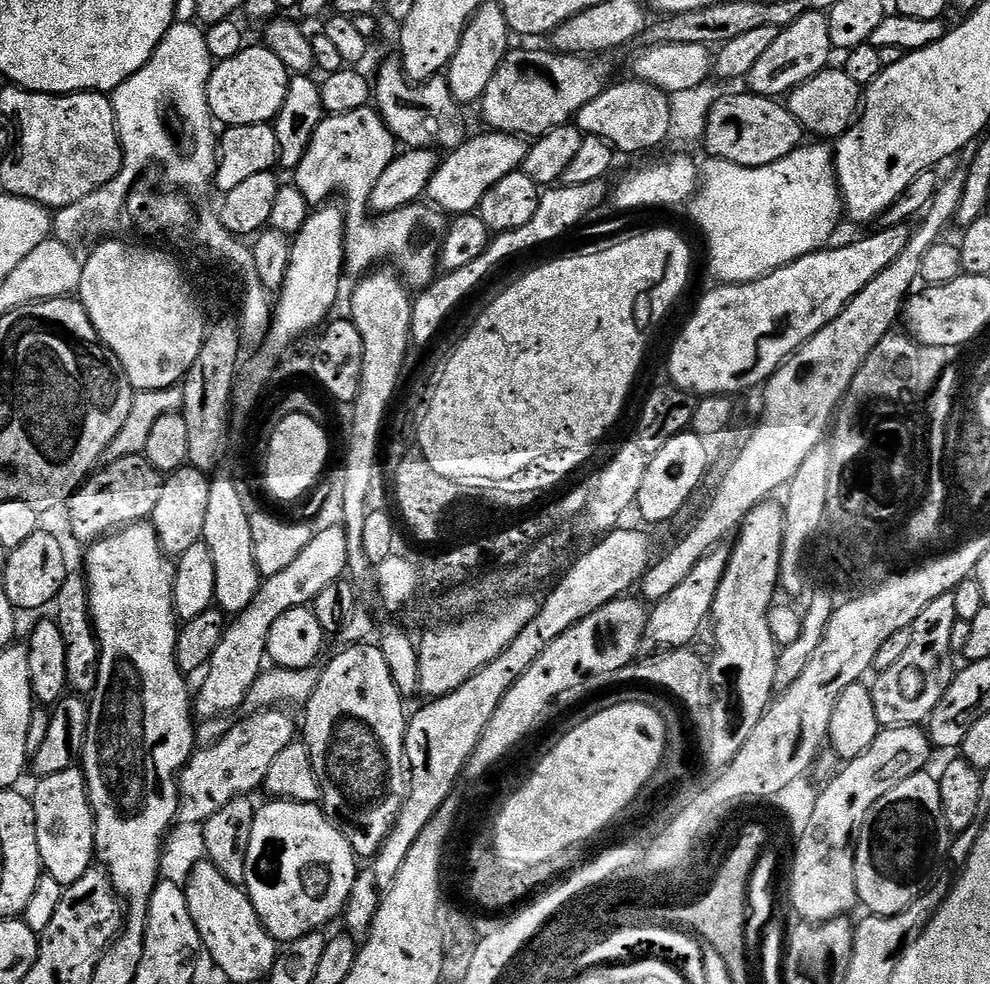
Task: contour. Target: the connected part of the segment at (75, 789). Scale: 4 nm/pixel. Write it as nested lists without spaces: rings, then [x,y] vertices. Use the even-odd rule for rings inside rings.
[[[73,766],[39,781],[36,793],[31,793],[36,819],[38,850],[43,871],[65,886],[78,882],[82,874],[93,867],[96,854],[96,823],[88,797],[83,771]]]

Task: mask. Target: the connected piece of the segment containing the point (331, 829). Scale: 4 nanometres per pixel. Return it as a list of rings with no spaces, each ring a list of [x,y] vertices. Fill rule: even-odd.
[[[275,798],[267,802],[269,804],[261,803],[257,807],[254,830],[250,830],[250,850],[246,850],[243,887],[271,936],[278,942],[291,942],[311,932],[327,929],[327,924],[343,913],[350,890],[354,890],[358,857],[342,830],[338,830],[319,803],[303,804]]]

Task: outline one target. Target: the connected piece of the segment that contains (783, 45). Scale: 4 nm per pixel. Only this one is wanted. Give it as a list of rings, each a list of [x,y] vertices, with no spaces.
[[[807,12],[802,18],[795,20],[790,26],[780,29],[778,38],[774,38],[770,50],[754,62],[754,70],[746,77],[747,91],[757,96],[773,98],[787,97],[799,84],[814,78],[818,73],[829,67],[828,60],[834,55],[830,42],[830,26],[828,17],[822,12]]]

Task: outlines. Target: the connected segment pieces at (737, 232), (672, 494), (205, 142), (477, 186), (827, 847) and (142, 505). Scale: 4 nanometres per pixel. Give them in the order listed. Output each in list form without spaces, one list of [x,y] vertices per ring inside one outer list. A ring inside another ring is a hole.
[[[824,142],[805,143],[786,158],[770,162],[770,166],[747,168],[734,162],[715,158],[705,159],[700,168],[700,186],[690,201],[692,216],[708,243],[708,268],[720,284],[749,284],[761,280],[774,270],[792,264],[798,258],[809,256],[829,247],[832,235],[845,211],[836,180],[836,161],[831,147]]]
[[[691,430],[679,432],[658,454],[648,461],[646,478],[642,478],[642,490],[638,490],[635,511],[648,524],[664,524],[678,515],[684,503],[696,492],[696,487],[704,480],[708,472],[708,448],[705,437],[696,435]]]
[[[175,21],[170,30],[166,30],[162,42],[158,42],[146,66],[126,78],[126,82],[111,93],[116,133],[120,135],[120,150],[124,154],[119,174],[106,182],[106,186],[94,190],[94,194],[65,208],[55,209],[52,218],[52,236],[55,239],[72,246],[84,228],[84,220],[116,220],[119,216],[123,217],[128,195],[137,187],[136,179],[151,164],[161,164],[172,183],[169,185],[185,193],[204,192],[213,187],[218,159],[218,136],[215,131],[212,133],[214,117],[208,101],[208,83],[213,67],[214,61],[206,46],[205,29],[193,21]],[[171,104],[180,115],[185,130],[192,135],[192,152],[179,152],[175,138],[168,133],[164,111]]]
[[[485,131],[485,136],[465,139],[443,157],[436,173],[428,183],[427,199],[445,214],[472,214],[479,209],[482,198],[506,174],[523,165],[530,144],[525,137],[511,136],[505,132]]]
[[[909,726],[907,728],[884,728],[874,742],[860,756],[847,761],[844,769],[837,771],[832,781],[823,789],[819,789],[819,796],[815,803],[814,814],[811,815],[810,826],[799,833],[796,844],[796,854],[792,864],[790,876],[790,902],[795,912],[808,922],[826,922],[848,911],[858,901],[855,890],[854,846],[852,837],[860,827],[864,816],[876,802],[888,791],[894,790],[904,779],[911,775],[925,771],[929,767],[928,752],[930,741],[928,733],[923,727]]]
[[[142,454],[105,463],[99,470],[93,471],[79,490],[66,501],[68,524],[72,527],[73,538],[95,542],[117,528],[147,521],[154,506],[158,506],[158,494],[162,494],[163,485],[161,472],[150,466]]]

